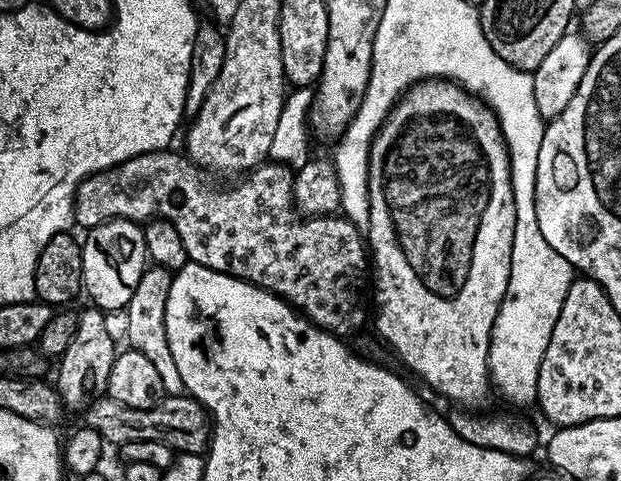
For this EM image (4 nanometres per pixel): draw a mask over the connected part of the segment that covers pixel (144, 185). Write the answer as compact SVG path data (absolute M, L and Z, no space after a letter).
M174 149L154 150L145 152L141 156L133 156L121 164L117 164L108 170L102 170L96 174L91 174L83 181L80 186L75 188L75 226L90 228L100 226L103 222L108 222L114 218L124 218L130 222L146 224L152 219L163 219L177 230L177 236L181 236L181 244L185 248L190 261L201 264L210 270L216 270L222 274L228 274L234 278L239 278L242 282L251 282L259 286L262 290L268 290L270 294L275 294L289 305L295 307L304 318L308 318L314 326L320 326L322 330L327 330L336 336L348 336L353 330L357 329L363 321L369 318L369 250L365 245L364 235L352 224L350 220L342 216L324 217L304 217L300 216L294 205L294 180L293 170L288 166L279 165L278 162L268 161L260 164L250 171L246 176L240 177L236 186L227 186L224 190L218 190L212 179L204 171L200 170L186 153L179 152L174 154Z

